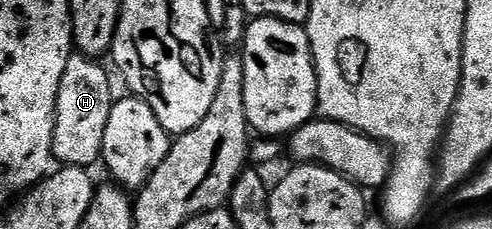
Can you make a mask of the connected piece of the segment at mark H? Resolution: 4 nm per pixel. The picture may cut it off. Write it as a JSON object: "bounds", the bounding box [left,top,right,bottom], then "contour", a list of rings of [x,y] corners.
{"bounds":[52,54,112,169],"contour":[[[81,54],[71,55],[68,66],[64,70],[64,78],[60,78],[60,90],[54,115],[54,133],[52,134],[52,154],[59,165],[67,168],[89,169],[90,164],[98,164],[102,159],[104,146],[104,126],[108,126],[108,114],[112,103],[110,96],[110,76],[101,68],[97,59]]]}

